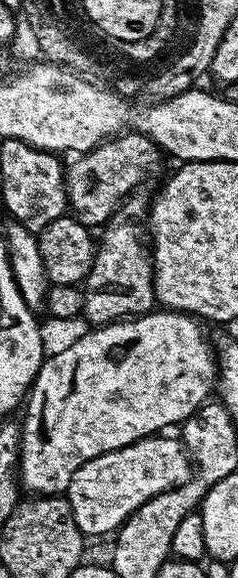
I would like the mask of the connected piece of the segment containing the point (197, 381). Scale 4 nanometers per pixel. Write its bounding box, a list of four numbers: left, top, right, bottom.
[19,308,217,496]

